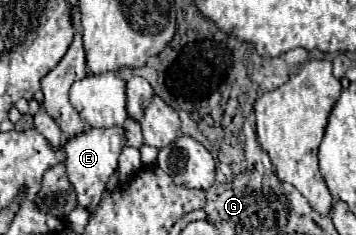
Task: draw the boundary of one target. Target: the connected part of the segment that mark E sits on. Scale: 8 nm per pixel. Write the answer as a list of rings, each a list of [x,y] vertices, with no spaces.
[[[113,127],[113,129],[89,129],[73,139],[67,139],[65,143],[65,169],[71,185],[77,193],[77,207],[95,209],[101,201],[101,193],[105,191],[105,185],[113,171],[117,169],[117,159],[121,155],[121,149],[125,147],[125,129]]]

